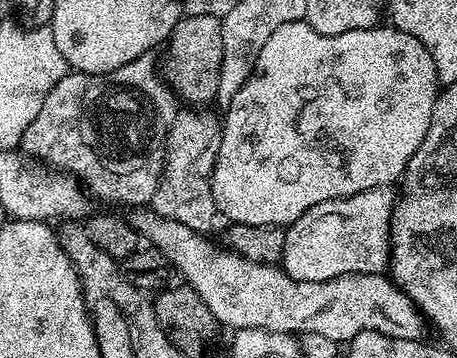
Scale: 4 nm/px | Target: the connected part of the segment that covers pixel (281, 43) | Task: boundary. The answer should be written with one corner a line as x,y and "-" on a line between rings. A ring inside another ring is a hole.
304,20
283,23
283,27
275,27
275,31
271,31
271,39
263,43
257,61
253,65
253,73
229,100
224,110
225,123
220,126
217,158
214,161
213,173
210,175
209,188
214,195
216,212
221,217
225,216
226,222
286,227
299,219
303,211
315,207
315,203
350,197
371,187
389,185
396,177
398,180
404,174
411,155
419,151
419,143
423,143
423,135
427,135
427,127
431,127
431,111
435,107
439,92
439,84
437,85
439,66
431,59
427,47
423,47
423,43
415,39
415,35
407,35
396,27
381,28
343,31
343,35
319,35
319,31
312,29

